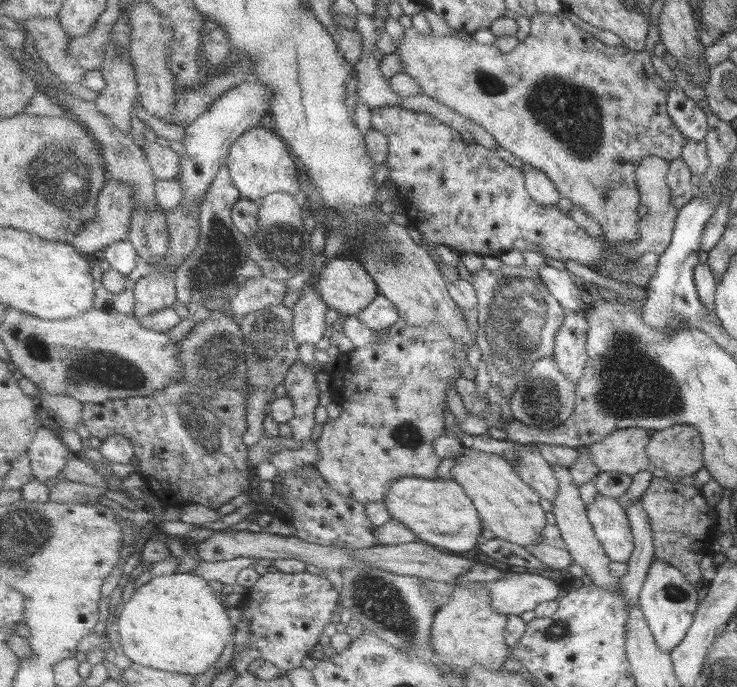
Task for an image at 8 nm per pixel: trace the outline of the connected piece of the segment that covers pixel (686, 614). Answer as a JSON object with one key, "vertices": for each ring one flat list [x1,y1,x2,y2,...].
{"vertices":[[653,559,638,603,656,644,668,654,682,642,693,623,693,616,699,605,697,590,698,587,689,583,676,567,672,567,662,559]]}

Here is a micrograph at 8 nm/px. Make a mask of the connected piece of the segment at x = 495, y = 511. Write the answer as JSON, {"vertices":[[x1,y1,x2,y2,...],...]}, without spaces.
{"vertices":[[465,448,455,458,452,469,454,479,463,484,467,493,475,500,480,518,496,536,522,546,534,546,543,541,550,515,542,507,543,496,530,486,516,471,515,466,498,454,477,452]]}

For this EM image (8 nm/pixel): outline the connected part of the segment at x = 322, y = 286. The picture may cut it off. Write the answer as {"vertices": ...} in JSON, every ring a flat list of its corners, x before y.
{"vertices":[[346,256,331,259,315,285,330,308,340,314,358,315,381,294,379,284,360,260]]}

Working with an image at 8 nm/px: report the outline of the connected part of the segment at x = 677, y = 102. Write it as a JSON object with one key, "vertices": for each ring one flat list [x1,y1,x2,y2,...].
{"vertices":[[668,84,667,111,676,128,693,141,704,141,707,135,707,116,680,87]]}

